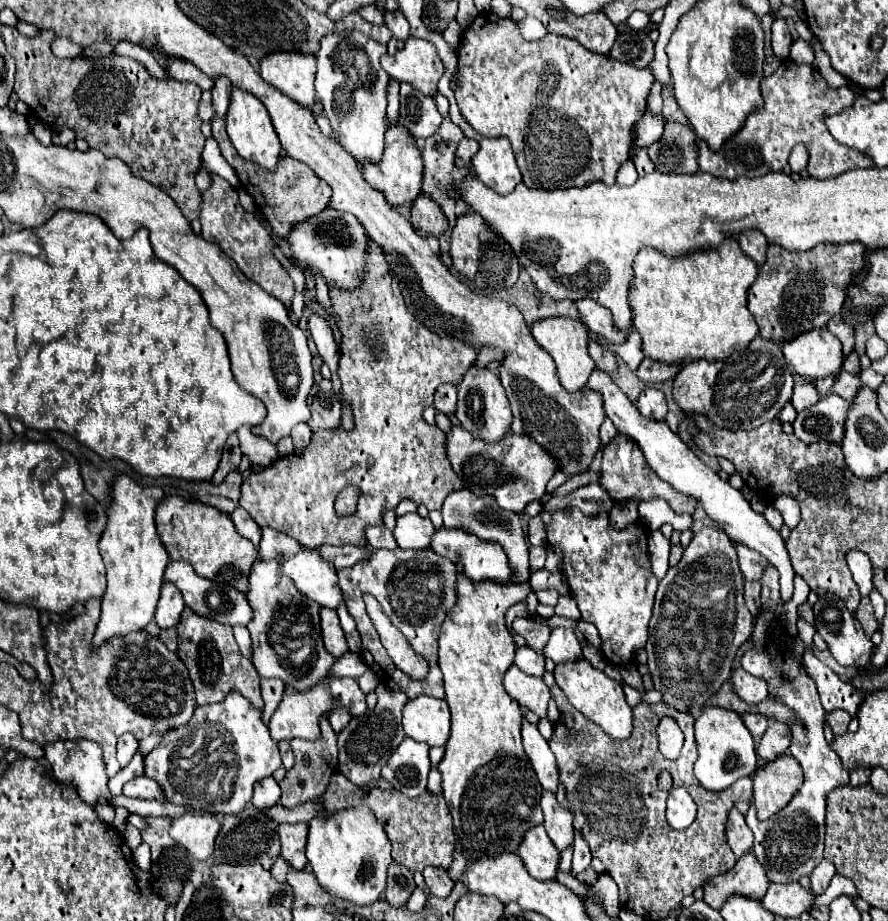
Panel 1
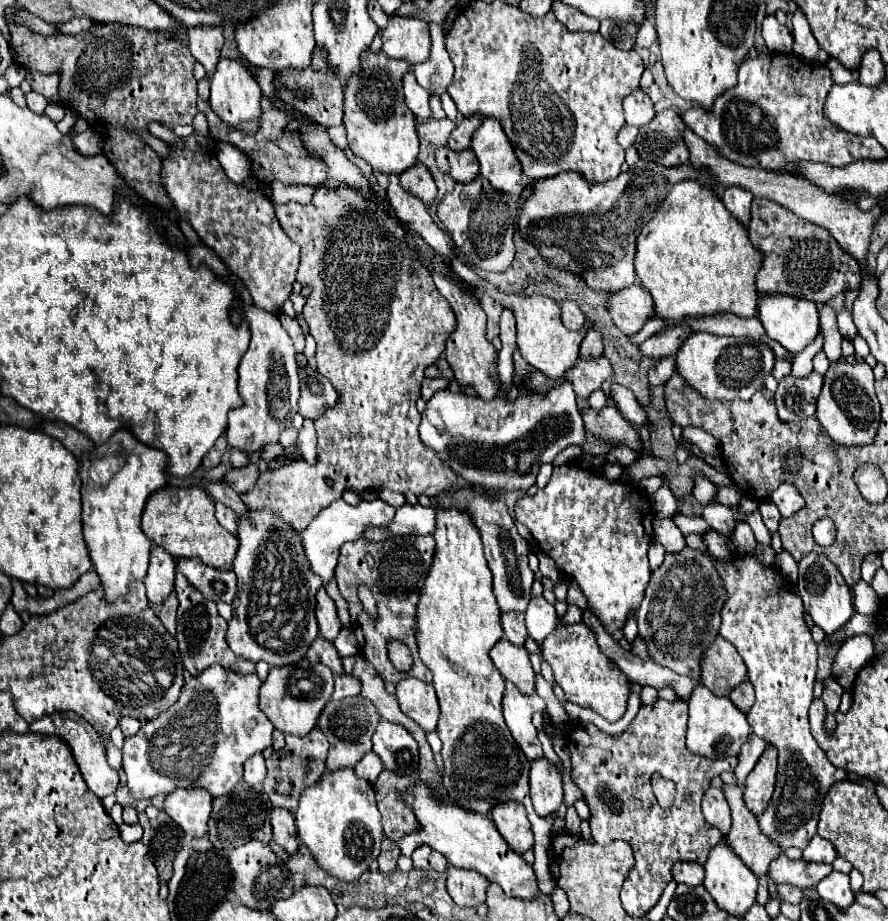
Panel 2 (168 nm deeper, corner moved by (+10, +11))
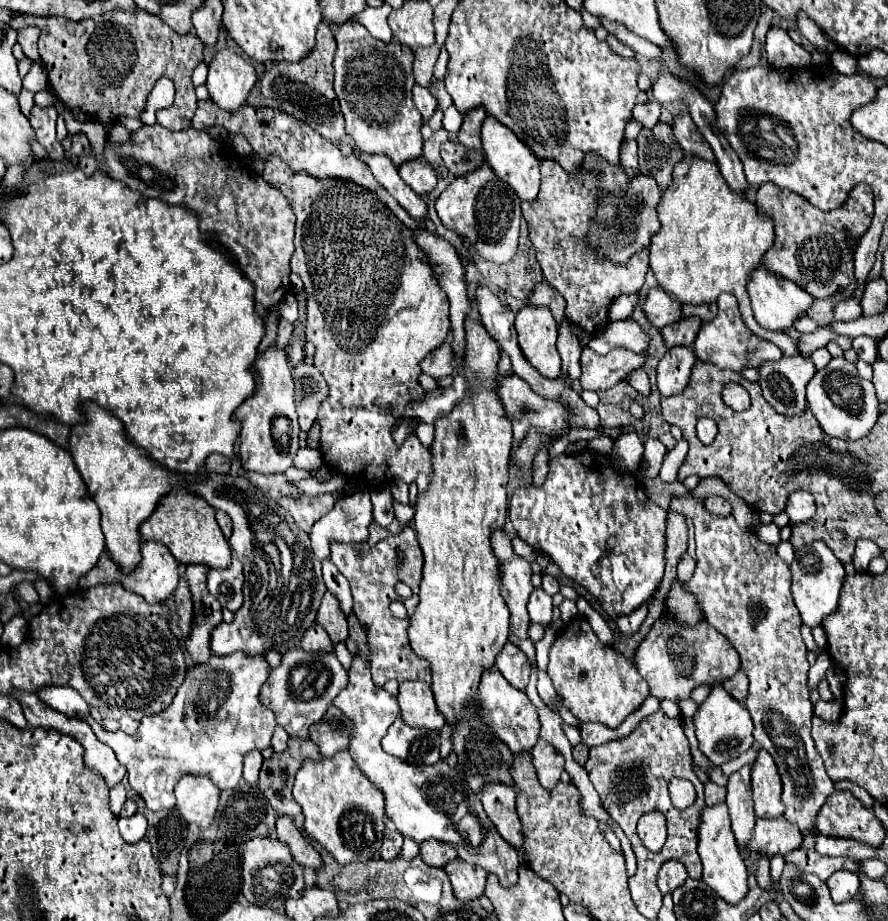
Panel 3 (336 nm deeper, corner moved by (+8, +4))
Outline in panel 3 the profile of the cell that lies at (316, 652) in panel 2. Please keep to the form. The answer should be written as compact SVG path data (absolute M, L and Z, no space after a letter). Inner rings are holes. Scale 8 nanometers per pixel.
M314 624L312 628L308 628L308 632L304 634L304 640L300 644L306 652L320 652L320 650L332 652L330 636L324 632L324 628L320 628L320 624Z

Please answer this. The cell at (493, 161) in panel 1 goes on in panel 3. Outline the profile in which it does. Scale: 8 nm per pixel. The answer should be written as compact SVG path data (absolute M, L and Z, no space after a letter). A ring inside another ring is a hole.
M486 116L484 124L482 124L482 146L484 146L486 160L490 162L492 170L496 172L496 176L500 180L508 182L512 186L512 190L518 194L520 200L534 200L538 196L540 160L510 128L500 124L500 120L496 120L492 116Z

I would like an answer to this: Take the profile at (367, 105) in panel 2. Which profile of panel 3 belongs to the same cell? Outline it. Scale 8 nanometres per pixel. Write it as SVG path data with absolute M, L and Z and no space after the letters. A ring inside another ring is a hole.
M360 22L338 28L334 38L338 44L334 56L334 92L346 118L346 132L362 152L384 154L394 166L420 158L422 116L412 100L412 50L396 44L396 40L382 42L372 38Z

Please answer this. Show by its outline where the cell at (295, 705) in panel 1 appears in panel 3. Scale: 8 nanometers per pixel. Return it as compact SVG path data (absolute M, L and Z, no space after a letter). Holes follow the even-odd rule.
M292 648L282 656L278 668L270 670L270 676L262 688L262 702L276 714L280 726L286 728L290 736L308 738L310 724L322 720L324 712L344 688L348 680L348 672L338 662L334 652L304 652L302 648Z

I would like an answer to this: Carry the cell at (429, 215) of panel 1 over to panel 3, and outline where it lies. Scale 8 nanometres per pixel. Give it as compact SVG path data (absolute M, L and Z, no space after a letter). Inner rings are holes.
M420 156L418 160L408 160L404 162L400 168L400 176L404 182L410 184L410 188L422 196L422 194L430 194L436 188L436 172L434 168L424 160L424 156Z

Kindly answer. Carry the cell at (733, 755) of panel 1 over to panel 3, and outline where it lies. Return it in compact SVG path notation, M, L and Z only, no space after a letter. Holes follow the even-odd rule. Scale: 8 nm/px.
M716 684L710 692L710 696L700 704L696 716L694 716L694 726L696 726L696 738L698 738L698 748L702 750L702 754L716 766L738 758L740 754L744 754L752 744L754 744L754 736L752 736L752 718L748 716L748 710L744 708L744 704L740 704L738 700L734 700L722 684Z

